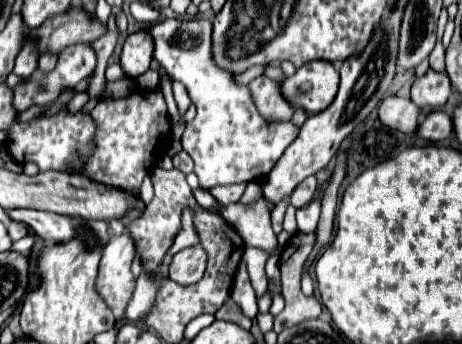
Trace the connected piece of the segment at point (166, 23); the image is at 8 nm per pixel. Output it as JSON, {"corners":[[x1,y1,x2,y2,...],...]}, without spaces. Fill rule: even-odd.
{"corners":[[164,19,148,29,154,41,154,59,172,79,184,83,198,109,194,121,186,123,182,147,194,159,194,173,204,189,266,177,284,149,298,135,298,129,292,123,266,123,256,111,248,87,238,87,232,73,214,65,210,29,212,25,206,19]]}

